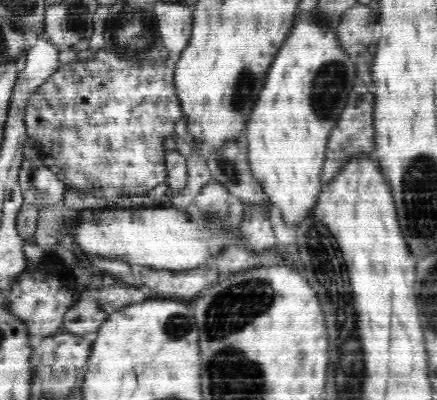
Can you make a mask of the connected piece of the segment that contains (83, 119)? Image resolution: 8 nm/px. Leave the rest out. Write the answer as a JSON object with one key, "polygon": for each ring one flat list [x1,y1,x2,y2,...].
{"polygon":[[104,46,89,60,60,63,54,74,33,92,23,108,28,139,36,140,37,158,65,184,84,194,87,204,103,198,108,202,122,195,140,195,167,182,164,140,173,138,174,126,184,118,176,98,173,74,176,65,166,59,159,63,128,63]]}

